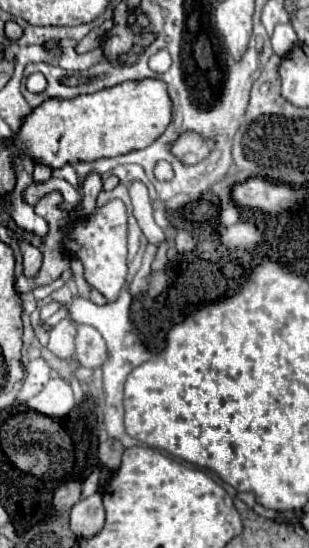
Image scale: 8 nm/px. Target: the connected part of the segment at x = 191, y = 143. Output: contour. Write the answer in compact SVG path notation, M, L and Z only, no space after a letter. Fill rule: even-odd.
M186 133L186 137L180 137L174 143L174 155L186 165L194 165L194 161L202 161L202 157L206 157L208 151L210 145L206 145L202 137L194 137L194 133Z

